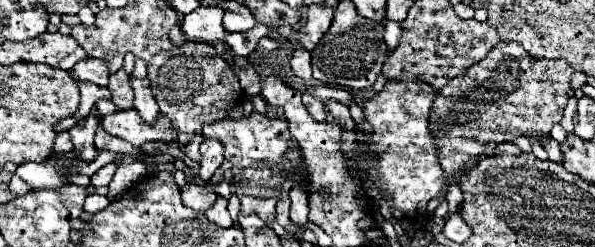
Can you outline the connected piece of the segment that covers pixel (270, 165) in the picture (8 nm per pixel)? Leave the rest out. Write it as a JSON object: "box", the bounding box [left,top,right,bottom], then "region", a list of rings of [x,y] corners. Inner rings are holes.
{"box":[204,112,294,224],"region":[[[252,112],[250,118],[238,118],[238,120],[218,120],[212,126],[204,126],[204,138],[218,138],[228,154],[234,154],[236,166],[242,166],[246,172],[246,178],[242,182],[236,182],[236,196],[244,198],[274,198],[274,200],[240,200],[240,214],[252,214],[256,212],[266,224],[272,224],[276,218],[276,202],[280,200],[282,190],[290,190],[294,182],[288,182],[288,168],[282,160],[288,142],[292,139],[288,122],[282,118],[268,118],[258,112]]]}

